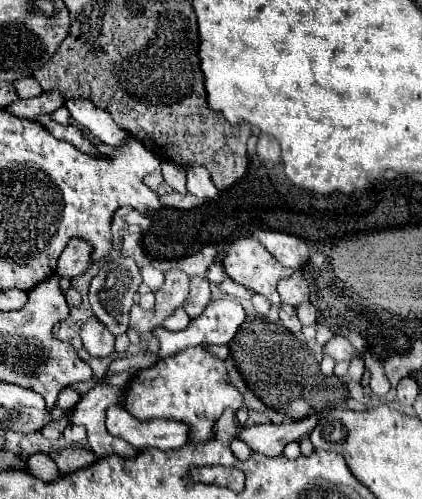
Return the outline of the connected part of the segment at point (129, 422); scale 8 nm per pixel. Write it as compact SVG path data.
M109 406L105 412L107 430L129 442L137 450L159 448L159 450L177 450L185 446L189 428L183 422L173 420L149 420L141 422L121 406Z

